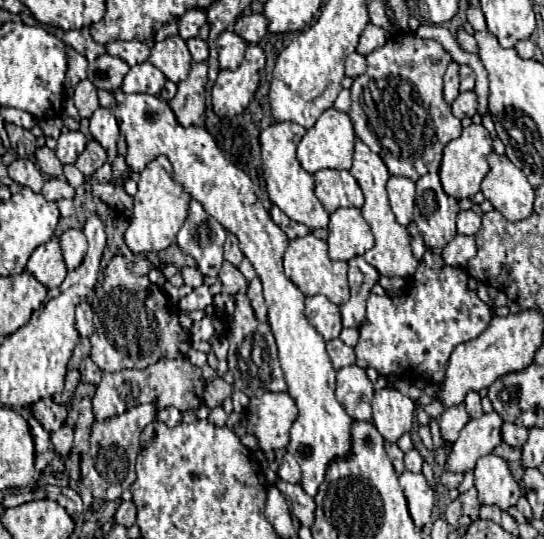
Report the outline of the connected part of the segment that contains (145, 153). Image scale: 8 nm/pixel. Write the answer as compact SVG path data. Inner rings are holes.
M103 54L103 56L99 56L99 60L95 60L91 64L87 78L97 88L103 88L103 90L109 90L109 92L115 90L113 94L115 94L117 106L113 108L113 112L115 112L115 118L119 120L121 132L127 138L127 156L125 156L127 168L131 172L137 172L139 174L157 156L161 156L161 154L167 156L169 162L173 164L175 180L179 180L179 184L183 186L183 190L191 198L195 198L197 202L203 204L205 212L209 212L211 216L215 216L215 220L219 220L219 224L223 224L225 230L233 232L239 238L239 246L241 246L243 254L251 260L257 276L261 278L261 282L263 282L263 294L265 294L265 304L267 304L267 310L269 310L269 326L271 326L271 332L273 332L273 336L277 340L279 362L281 362L281 368L285 372L287 392L295 400L297 410L299 410L299 416L297 416L297 420L291 426L291 440L289 440L287 450L295 456L295 460L301 466L301 488L309 496L315 496L319 484L323 482L327 464L333 460L333 456L345 456L349 452L349 448L351 448L351 424L353 424L353 418L347 416L347 412L343 410L343 406L335 398L335 368L331 366L331 360L329 360L329 356L325 352L325 340L323 340L323 336L319 336L319 332L315 332L315 328L309 324L309 320L303 314L305 294L283 272L283 254L285 254L285 250L289 246L289 238L271 220L269 212L263 208L263 204L255 196L255 192L251 188L253 186L251 184L251 178L241 168L237 168L235 164L231 164L221 154L221 150L217 148L215 140L211 138L211 134L203 126L183 128L175 120L175 114L171 112L169 104L165 100L159 100L159 96L149 96L149 94L123 94L121 90L117 90L121 86L121 82L123 82L123 78L125 78L127 72L129 72L129 66L127 66L125 60L121 60L117 56Z

